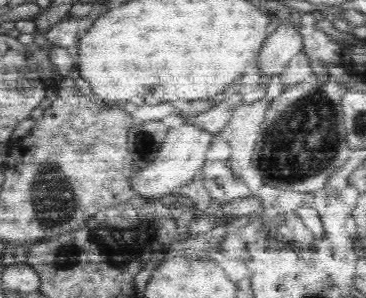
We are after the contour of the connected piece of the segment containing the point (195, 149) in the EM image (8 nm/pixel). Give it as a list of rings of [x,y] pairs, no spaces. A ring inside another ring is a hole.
[[[183,124],[179,128],[173,128],[167,132],[157,158],[153,160],[153,164],[149,164],[147,168],[143,168],[133,180],[133,191],[137,190],[139,196],[147,199],[159,199],[159,196],[165,194],[171,195],[171,192],[181,185],[191,182],[197,173],[203,168],[206,161],[206,154],[210,148],[213,134],[205,131],[203,127],[195,124]]]

